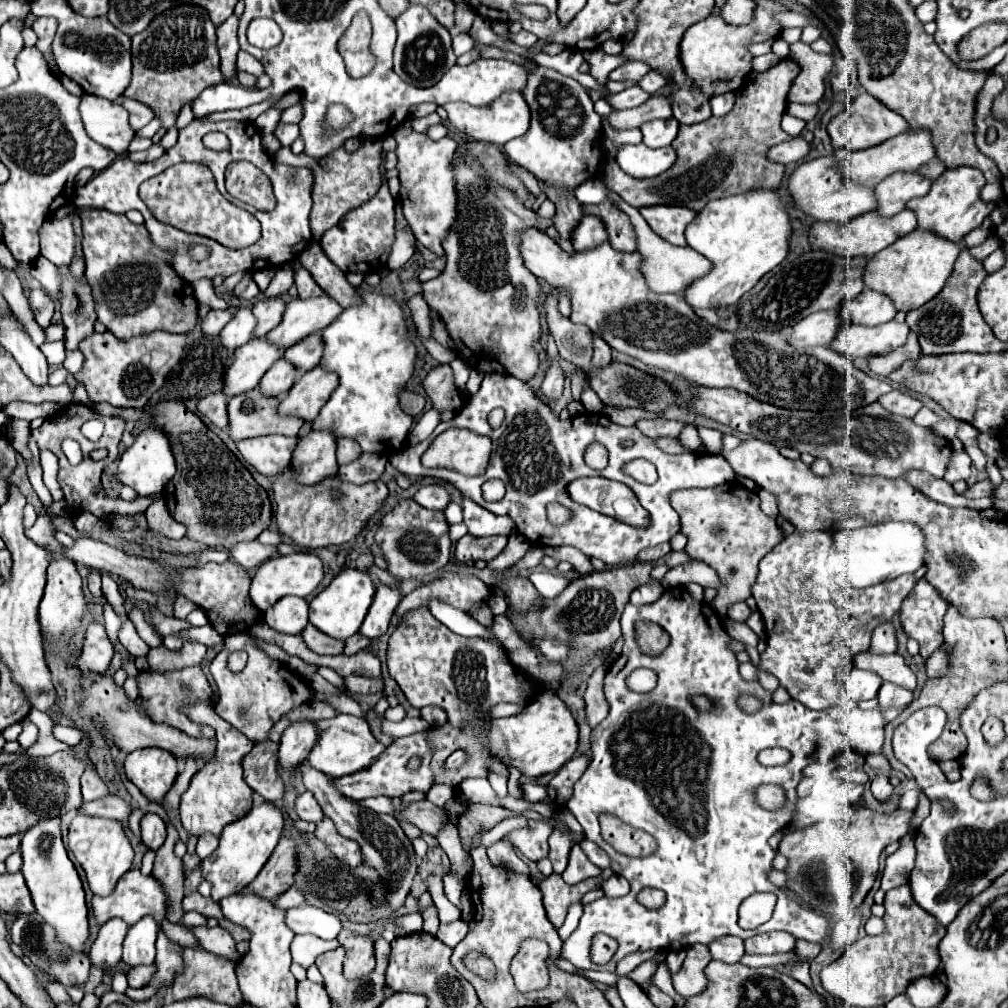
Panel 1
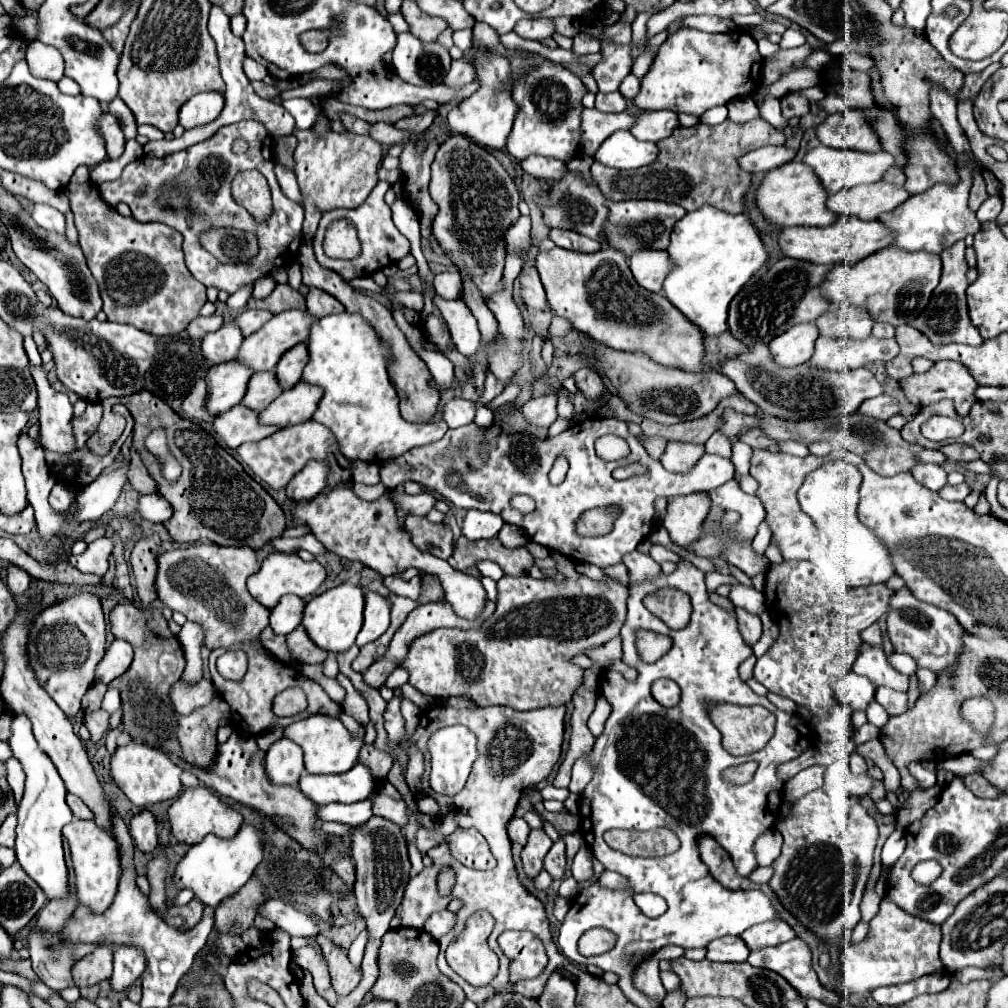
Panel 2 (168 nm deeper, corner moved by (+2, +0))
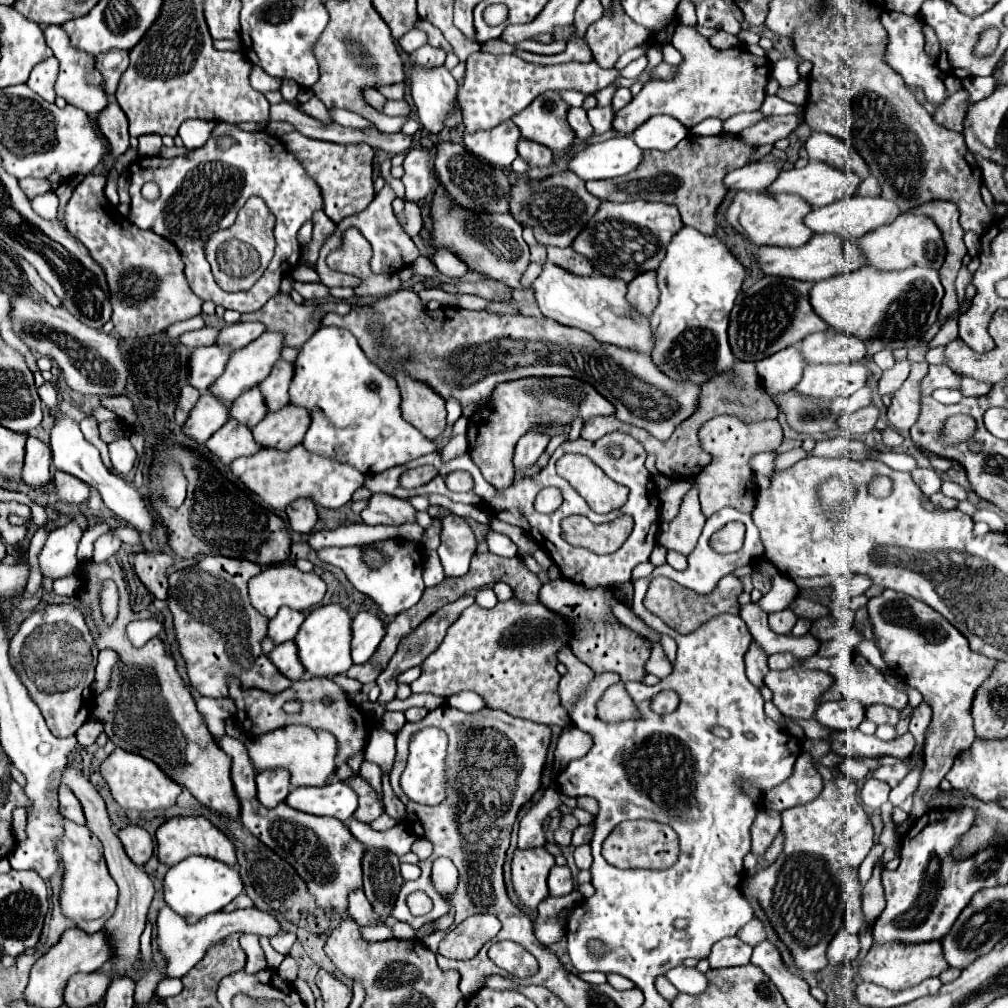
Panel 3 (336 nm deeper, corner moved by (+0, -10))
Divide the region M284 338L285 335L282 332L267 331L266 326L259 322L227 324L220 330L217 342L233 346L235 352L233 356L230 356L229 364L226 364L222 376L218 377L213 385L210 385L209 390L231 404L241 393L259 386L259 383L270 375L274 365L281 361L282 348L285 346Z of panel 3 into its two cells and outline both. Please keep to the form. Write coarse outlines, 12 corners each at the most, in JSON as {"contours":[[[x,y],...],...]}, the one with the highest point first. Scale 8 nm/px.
{"contours":[[[259,322],[227,324],[217,342],[240,350],[260,337]],[[285,335],[235,350],[209,390],[231,404],[281,361]]]}

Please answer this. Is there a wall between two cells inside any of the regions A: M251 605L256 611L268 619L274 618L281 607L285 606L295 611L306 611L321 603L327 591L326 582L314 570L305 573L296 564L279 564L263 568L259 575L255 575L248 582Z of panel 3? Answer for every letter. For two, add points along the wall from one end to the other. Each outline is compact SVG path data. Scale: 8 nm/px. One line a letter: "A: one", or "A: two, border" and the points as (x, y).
A: one

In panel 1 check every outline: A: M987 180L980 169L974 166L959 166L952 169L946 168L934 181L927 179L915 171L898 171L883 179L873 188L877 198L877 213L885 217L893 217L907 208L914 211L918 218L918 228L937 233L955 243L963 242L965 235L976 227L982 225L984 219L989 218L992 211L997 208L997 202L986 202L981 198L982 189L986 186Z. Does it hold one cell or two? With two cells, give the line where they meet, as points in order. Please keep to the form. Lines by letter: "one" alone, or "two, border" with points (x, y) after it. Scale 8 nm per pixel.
A: two, border (933, 181), (929, 190), (921, 196), (915, 196), (906, 205), (907, 207)

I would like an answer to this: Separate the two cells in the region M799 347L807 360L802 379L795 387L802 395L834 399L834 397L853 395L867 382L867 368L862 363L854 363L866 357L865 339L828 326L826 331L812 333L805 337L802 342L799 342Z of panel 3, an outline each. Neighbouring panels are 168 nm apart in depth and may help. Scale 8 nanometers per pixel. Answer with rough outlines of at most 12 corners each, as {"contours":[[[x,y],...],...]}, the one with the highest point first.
{"contours":[[[829,327],[799,342],[807,364],[854,363],[865,339]],[[862,363],[807,364],[795,389],[834,399],[864,387]]]}

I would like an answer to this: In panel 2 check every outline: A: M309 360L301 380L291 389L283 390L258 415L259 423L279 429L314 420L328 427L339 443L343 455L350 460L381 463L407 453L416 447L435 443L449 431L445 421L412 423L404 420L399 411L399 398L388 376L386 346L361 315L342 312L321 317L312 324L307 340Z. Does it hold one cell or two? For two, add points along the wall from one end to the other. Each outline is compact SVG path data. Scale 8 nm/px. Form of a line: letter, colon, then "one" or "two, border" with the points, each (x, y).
A: two, border (300, 380), (316, 384), (322, 390), (317, 407), (311, 415), (312, 419)

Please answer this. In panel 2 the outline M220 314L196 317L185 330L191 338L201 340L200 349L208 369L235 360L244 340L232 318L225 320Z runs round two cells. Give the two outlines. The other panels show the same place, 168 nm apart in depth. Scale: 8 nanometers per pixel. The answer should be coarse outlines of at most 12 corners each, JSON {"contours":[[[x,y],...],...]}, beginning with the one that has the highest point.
{"contours":[[[220,312],[199,316],[186,326],[185,333],[202,340],[203,335],[216,331],[225,317]],[[232,318],[203,335],[207,368],[235,360],[243,332]]]}

